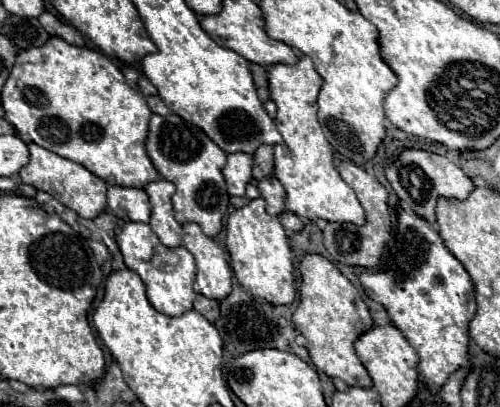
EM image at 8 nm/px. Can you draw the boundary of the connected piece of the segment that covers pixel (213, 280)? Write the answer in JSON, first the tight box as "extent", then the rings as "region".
{"extent":[183,224,233,300],"region":[[[197,224],[183,226],[183,246],[197,262],[197,278],[193,284],[195,292],[211,300],[227,298],[231,294],[233,274],[225,260],[223,248],[205,236]]]}

